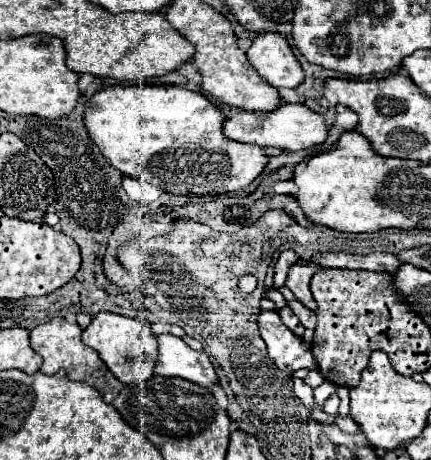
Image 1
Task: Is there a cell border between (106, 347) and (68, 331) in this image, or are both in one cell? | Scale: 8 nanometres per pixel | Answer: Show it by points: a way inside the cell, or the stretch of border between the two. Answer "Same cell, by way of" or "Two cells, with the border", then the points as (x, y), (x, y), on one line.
Two cells, with the border (83, 329), (82, 342), (98, 352), (108, 370), (120, 382), (123, 382), (123, 385)

